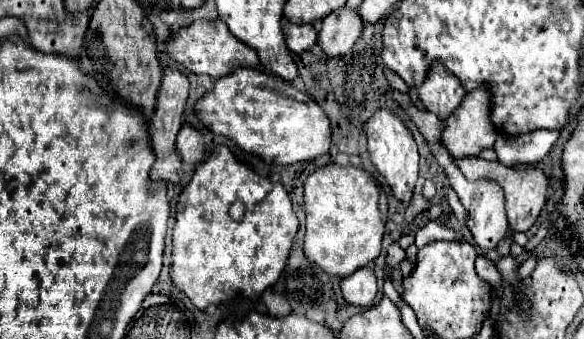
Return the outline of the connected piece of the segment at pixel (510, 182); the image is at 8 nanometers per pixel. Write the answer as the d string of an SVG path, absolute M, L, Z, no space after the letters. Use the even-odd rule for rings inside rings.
M455 159L457 167L465 175L465 179L493 179L501 185L505 195L505 211L511 233L527 231L535 219L539 217L543 205L545 205L545 193L547 193L547 175L537 167L527 169L515 169L515 167L503 167L499 161L485 161L485 159Z

